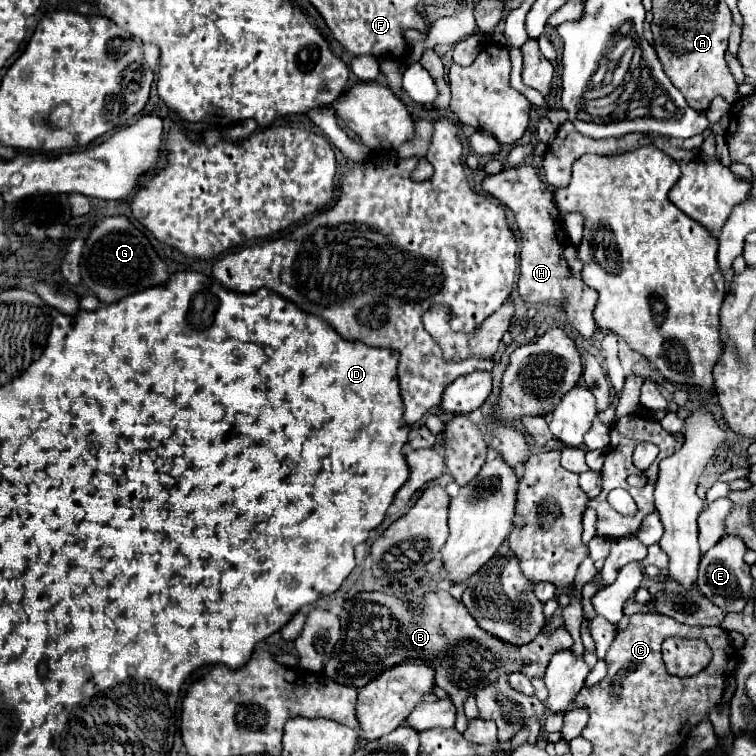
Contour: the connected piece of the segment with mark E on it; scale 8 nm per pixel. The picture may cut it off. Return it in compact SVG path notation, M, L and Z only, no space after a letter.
M727 534L723 536L723 540L719 540L717 546L713 546L709 552L703 554L701 566L699 566L699 578L697 578L697 588L699 592L703 592L703 596L707 596L707 600L711 600L715 606L723 608L723 612L741 612L747 606L749 594L751 594L751 586L753 586L753 578L749 574L749 564L745 564L743 560L745 554L745 544L739 536Z

